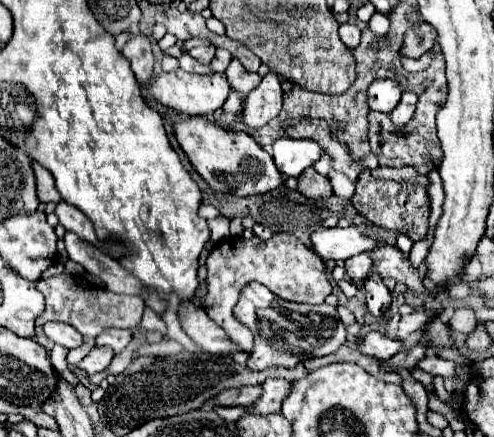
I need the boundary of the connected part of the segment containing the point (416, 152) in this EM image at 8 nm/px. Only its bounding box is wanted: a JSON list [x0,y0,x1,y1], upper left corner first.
[370,88,446,174]

